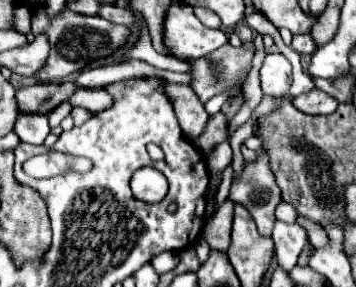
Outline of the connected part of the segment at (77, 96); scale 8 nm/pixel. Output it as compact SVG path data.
M77 86L75 94L67 102L73 104L73 106L83 106L89 112L95 114L95 112L105 110L105 106L109 108L113 104L113 98L107 96L107 92L103 88L83 88L83 86Z

